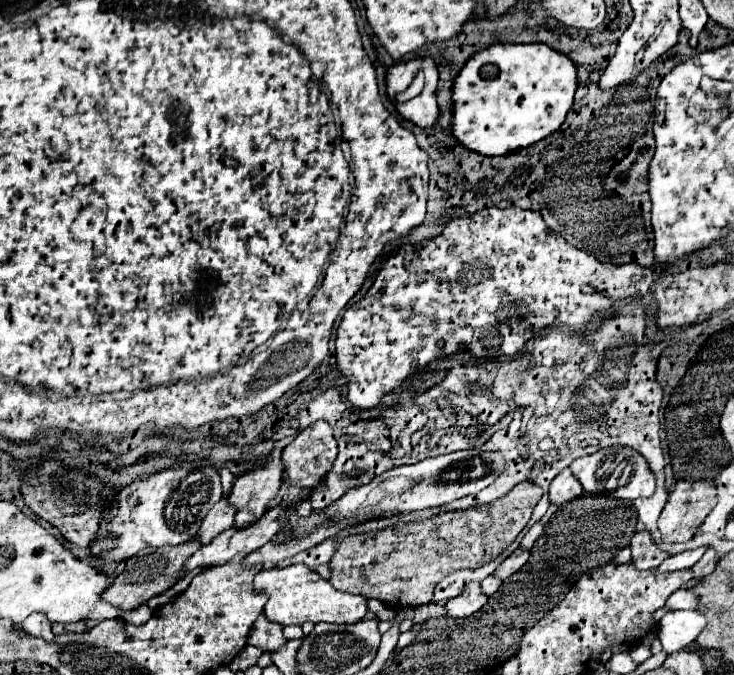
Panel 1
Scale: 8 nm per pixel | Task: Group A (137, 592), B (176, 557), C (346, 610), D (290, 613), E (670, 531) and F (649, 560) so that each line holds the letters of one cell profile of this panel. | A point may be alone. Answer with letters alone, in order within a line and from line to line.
A B
C D
E
F

